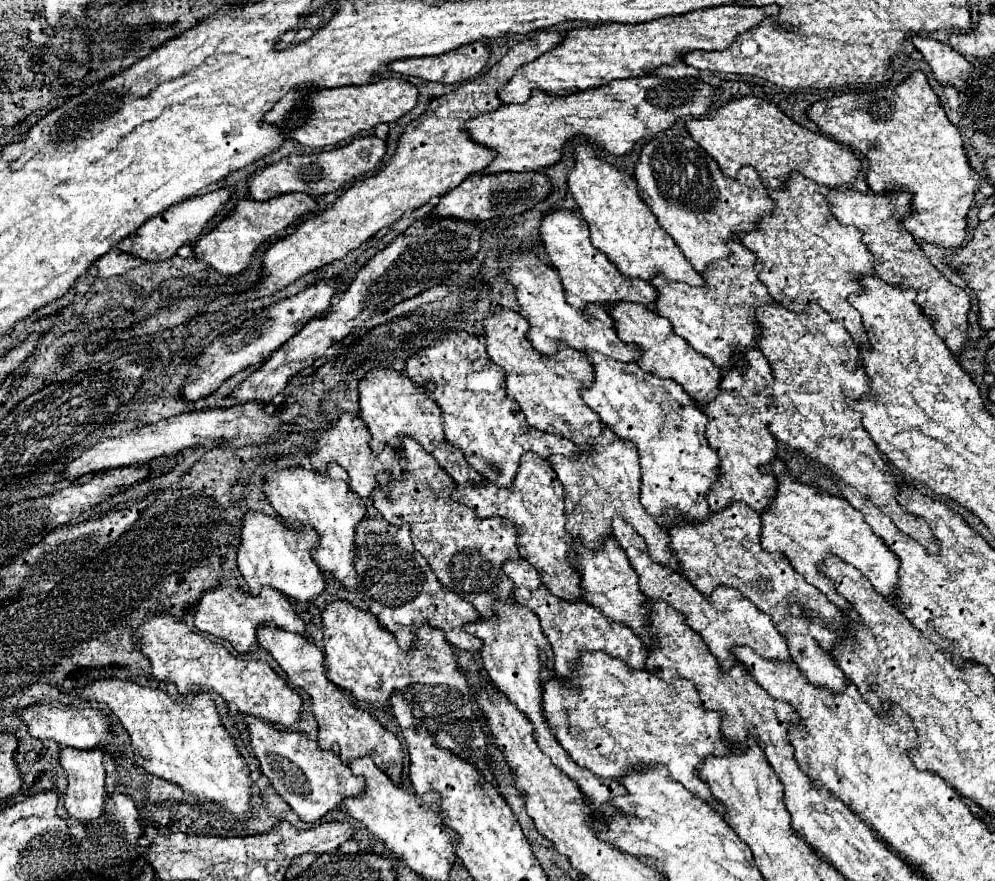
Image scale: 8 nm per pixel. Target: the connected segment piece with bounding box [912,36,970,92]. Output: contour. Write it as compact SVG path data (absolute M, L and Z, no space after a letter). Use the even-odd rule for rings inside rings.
M912 36L912 44L924 56L934 78L940 84L952 84L956 90L964 92L966 78L970 72L970 62L964 56L960 56L954 48L934 38Z

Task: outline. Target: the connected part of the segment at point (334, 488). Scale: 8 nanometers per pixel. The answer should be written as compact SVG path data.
M328 464L324 472L298 468L284 468L278 472L268 472L264 476L262 486L272 508L288 520L292 528L300 528L302 524L312 526L318 532L318 546L314 550L314 560L320 570L334 574L346 588L352 592L358 590L358 576L354 570L356 562L356 524L366 516L364 502L350 490L348 474L338 464Z

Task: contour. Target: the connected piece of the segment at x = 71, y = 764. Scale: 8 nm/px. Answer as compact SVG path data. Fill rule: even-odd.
M62 748L60 750L60 764L62 768L68 772L68 790L64 796L66 802L66 810L74 820L86 822L86 820L96 820L102 814L102 804L106 798L106 790L104 790L104 766L102 766L102 754L100 750L92 750L92 752L80 752L76 748Z

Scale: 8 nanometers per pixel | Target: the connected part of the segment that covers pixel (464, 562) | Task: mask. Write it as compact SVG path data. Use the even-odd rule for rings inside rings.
M402 436L400 438L400 450L402 450L402 456L406 458L406 468L402 470L402 478L400 480L396 480L392 474L388 474L388 472L380 472L380 474L376 474L376 488L372 490L372 504L374 504L374 508L390 522L390 524L396 524L396 526L400 526L400 524L410 524L410 530L412 530L412 540L414 540L414 548L430 562L430 566L432 566L432 570L436 572L436 576L438 576L438 580L448 588L448 590L452 590L452 592L456 592L460 598L464 598L466 602L470 602L478 612L480 612L480 616L492 616L494 612L492 612L492 604L494 604L494 598L512 598L512 580L502 572L502 562L504 560L508 560L508 558L518 558L518 548L516 548L516 528L512 528L512 524L508 524L508 520L498 520L498 518L486 518L486 520L480 520L468 506L464 506L464 504L460 504L460 502L456 502L450 494L452 494L452 486L454 486L454 482L452 482L452 478L446 474L446 472L442 472L442 468L436 464L436 458L432 456L432 454L428 454L428 452L424 452L424 448L420 448L420 444L416 444L416 440L408 440L408 436Z

